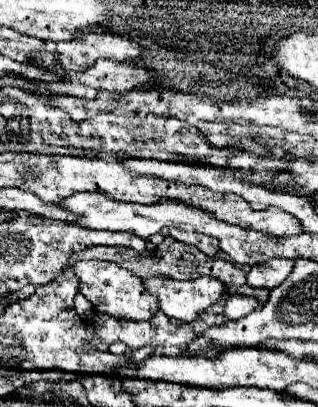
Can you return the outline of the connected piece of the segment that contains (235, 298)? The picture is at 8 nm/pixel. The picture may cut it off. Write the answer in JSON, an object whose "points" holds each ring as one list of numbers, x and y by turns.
{"points":[[229,295,227,303,225,303,225,309,223,313,229,317,229,319,241,319,245,317,247,313,255,311,259,307,259,301,255,297,245,297,245,295]]}

